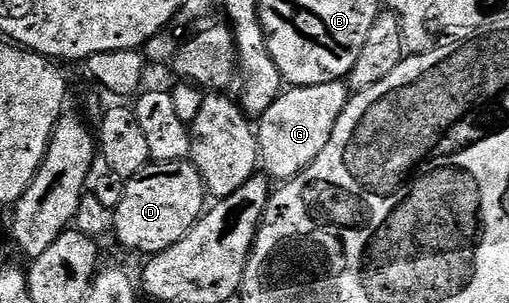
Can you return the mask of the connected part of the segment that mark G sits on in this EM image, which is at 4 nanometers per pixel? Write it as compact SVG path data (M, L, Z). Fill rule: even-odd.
M342 80L321 83L320 85L296 85L280 93L278 99L257 121L259 160L266 176L275 181L277 179L281 181L280 183L287 183L295 178L307 165L311 164L316 155L325 147L325 143L329 139L329 135L348 100L349 89Z

